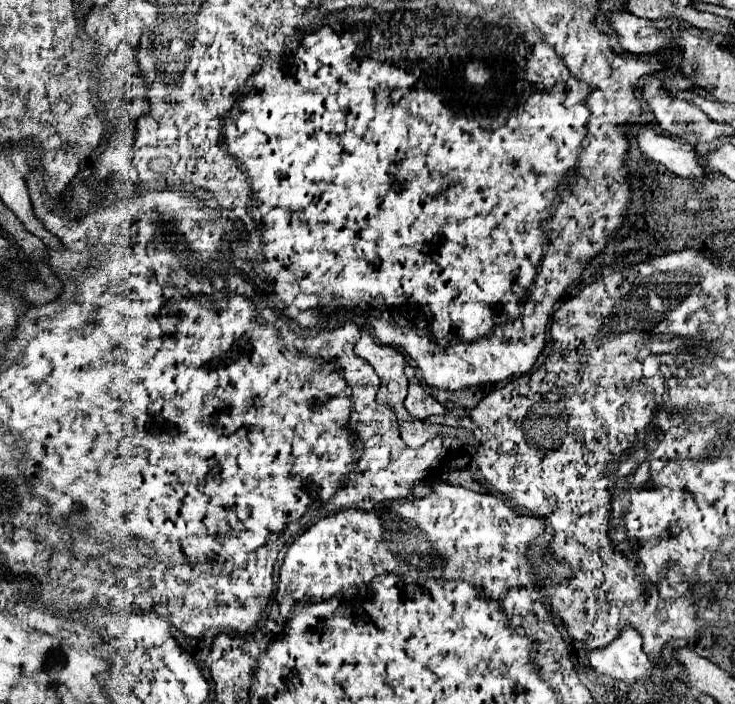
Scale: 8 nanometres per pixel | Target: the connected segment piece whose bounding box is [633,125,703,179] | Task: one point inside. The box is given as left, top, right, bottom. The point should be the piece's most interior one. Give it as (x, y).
(680, 157)

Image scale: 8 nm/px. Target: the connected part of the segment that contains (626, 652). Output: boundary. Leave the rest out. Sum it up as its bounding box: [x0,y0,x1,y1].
[587,625,653,683]

